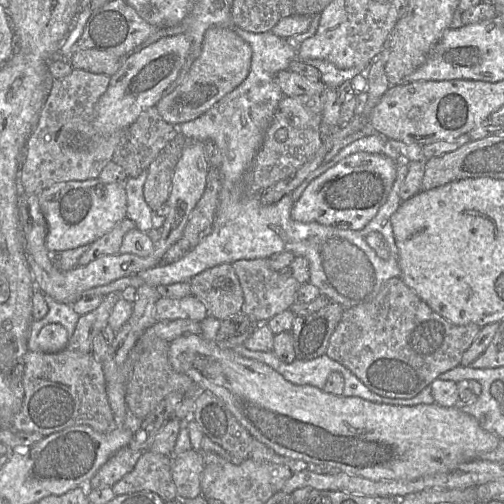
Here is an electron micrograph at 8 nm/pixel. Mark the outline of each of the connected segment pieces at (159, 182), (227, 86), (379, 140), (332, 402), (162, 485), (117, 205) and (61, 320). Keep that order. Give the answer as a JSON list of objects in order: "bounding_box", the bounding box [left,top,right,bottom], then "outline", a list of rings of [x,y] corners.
[{"bounding_box":[144,133,187,211],"outline":[[[178,133],[159,152],[148,168],[144,184],[144,199],[154,211],[167,202],[172,185],[172,176],[187,139]]]},{"bounding_box":[155,26,251,127],"outline":[[[219,26],[209,28],[204,35],[200,55],[191,65],[183,83],[155,105],[159,115],[176,127],[203,115],[245,80],[249,74],[251,56],[250,45],[234,31]]]},{"bounding_box":[323,132,401,171],"outline":[[[371,132],[351,142],[342,148],[332,159],[324,162],[323,171],[333,167],[345,157],[358,152],[381,154],[394,160],[401,159],[399,152],[390,145],[385,137],[377,132]]]},{"bounding_box":[169,334,500,481],"outline":[[[197,334],[181,336],[172,341],[169,344],[169,362],[176,372],[190,377],[198,388],[203,391],[209,391],[222,400],[239,423],[245,427],[255,439],[273,449],[277,454],[296,460],[304,460],[309,464],[328,465],[338,468],[349,475],[361,476],[374,481],[389,479],[414,480],[426,475],[452,471],[458,465],[478,459],[481,454],[496,449],[500,442],[498,436],[481,428],[473,416],[465,413],[458,406],[443,407],[437,403],[415,406],[380,404],[360,397],[337,396],[312,385],[296,385],[287,381],[277,370],[274,370],[267,364],[254,359],[245,358],[237,354],[233,349],[221,348],[216,341],[206,340],[201,335]]]},{"bounding_box":[111,450,179,502],"outline":[[[150,450],[143,452],[134,469],[111,487],[114,495],[151,491],[165,502],[179,499],[172,479],[171,457]]]},{"bounding_box":[38,178,126,255],"outline":[[[99,178],[56,184],[39,193],[38,201],[48,225],[46,248],[52,255],[90,245],[126,218],[124,183],[104,183]]]},{"bounding_box":[28,295,80,351],"outline":[[[45,295],[45,300],[49,307],[47,315],[39,321],[33,321],[30,326],[28,338],[28,350],[30,351],[34,350],[35,338],[44,326],[51,323],[61,324],[71,337],[80,319],[80,314],[73,310],[72,305],[58,302],[49,295]]]}]

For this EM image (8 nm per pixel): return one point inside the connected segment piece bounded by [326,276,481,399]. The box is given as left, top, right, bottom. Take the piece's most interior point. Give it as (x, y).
(396, 345)

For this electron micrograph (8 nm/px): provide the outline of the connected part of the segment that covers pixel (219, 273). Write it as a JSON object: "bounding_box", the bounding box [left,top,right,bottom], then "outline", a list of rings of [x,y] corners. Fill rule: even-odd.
{"bounding_box":[189,264,244,320],"outline":[[[231,264],[209,268],[189,282],[192,295],[206,305],[210,316],[224,320],[241,312],[244,294]]]}

